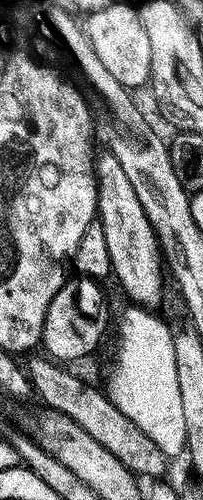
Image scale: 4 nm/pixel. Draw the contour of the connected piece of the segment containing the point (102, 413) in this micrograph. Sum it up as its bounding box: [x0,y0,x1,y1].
[27,358,171,481]

